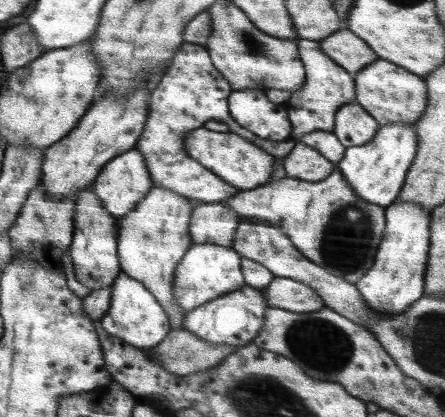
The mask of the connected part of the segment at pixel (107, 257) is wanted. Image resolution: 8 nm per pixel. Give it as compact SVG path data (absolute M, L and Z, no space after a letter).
M94 186L77 196L76 240L70 250L76 277L92 291L114 286L124 272L120 260L120 218L105 208Z

